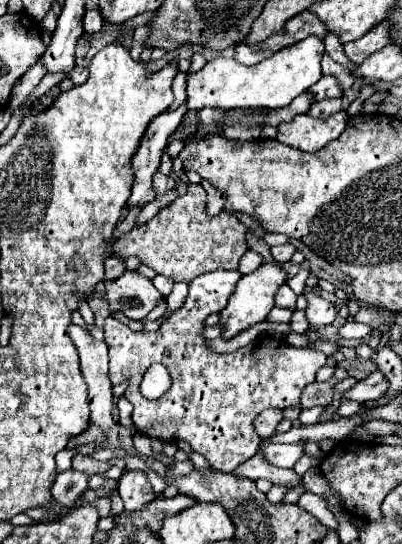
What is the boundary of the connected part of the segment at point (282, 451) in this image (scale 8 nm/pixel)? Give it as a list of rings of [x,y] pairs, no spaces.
[[[299,441],[299,443],[291,443],[291,445],[263,445],[261,443],[261,449],[263,449],[265,459],[271,465],[291,469],[305,455],[307,441]]]

